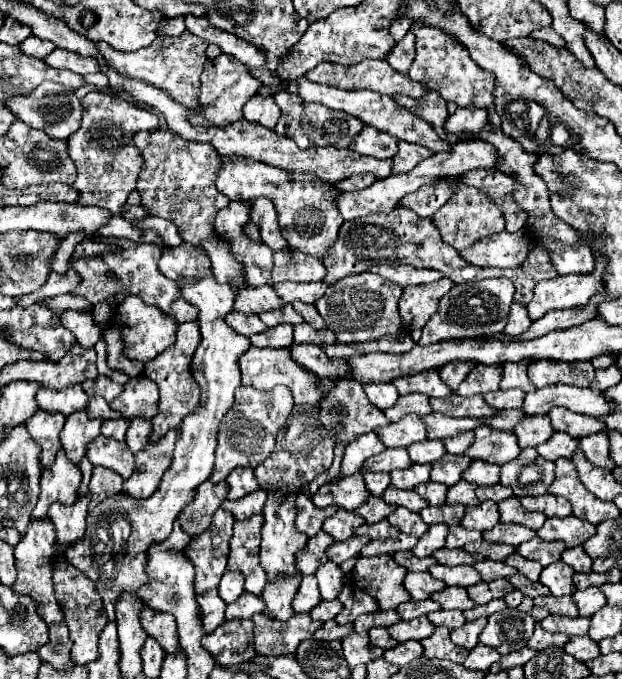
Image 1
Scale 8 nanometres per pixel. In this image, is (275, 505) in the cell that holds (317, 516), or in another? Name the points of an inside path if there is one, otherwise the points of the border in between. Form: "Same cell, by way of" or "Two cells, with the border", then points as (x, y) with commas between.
Two cells, with the border (298, 494), (296, 500), (297, 516), (295, 525), (300, 532), (303, 532), (304, 534), (306, 534), (306, 536), (309, 537)

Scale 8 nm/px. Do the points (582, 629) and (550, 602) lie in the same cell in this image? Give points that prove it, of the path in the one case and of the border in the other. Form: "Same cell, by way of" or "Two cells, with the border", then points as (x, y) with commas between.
Two cells, with the border (550, 615), (564, 615), (569, 616), (570, 618), (577, 618), (579, 615)

